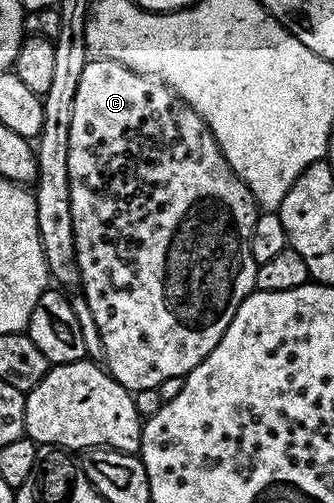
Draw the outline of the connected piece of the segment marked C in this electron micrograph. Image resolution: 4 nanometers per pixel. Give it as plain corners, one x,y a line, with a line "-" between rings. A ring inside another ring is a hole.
87,59
84,74
80,74
80,90
76,105
76,178
71,179
72,190
72,226
76,238
76,254
82,275
81,295
88,302
88,310
92,310
92,318
96,318
96,330
100,330
100,342
104,367
131,393
139,394
145,388
157,389
158,384
173,376
185,377
187,372
199,364
220,342
224,330
228,330
228,322
232,322
232,314
244,302
244,298
255,291
257,262
252,258
250,239
252,226
260,211
254,202
254,196
244,186
228,166
212,130
179,96
155,76
145,76
120,62
111,60

